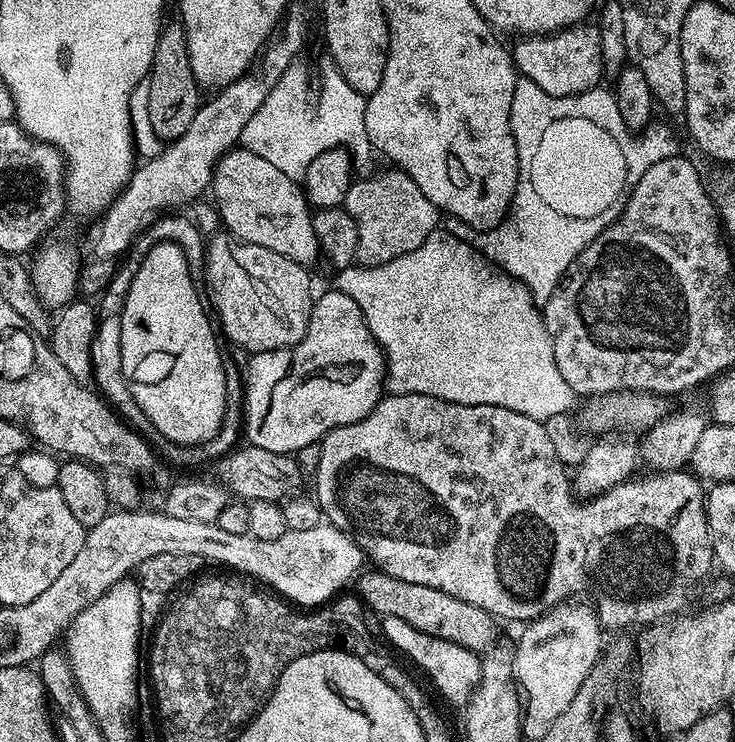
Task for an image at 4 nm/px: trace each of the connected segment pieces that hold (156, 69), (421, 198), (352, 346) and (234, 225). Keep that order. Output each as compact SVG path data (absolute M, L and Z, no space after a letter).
M165 23L160 30L158 46L154 46L154 62L147 78L150 84L149 114L154 133L163 142L171 142L182 138L186 130L194 122L194 114L202 103L201 85L196 83L194 70L190 66L188 53L188 35L184 32L184 25Z
M399 170L380 172L369 180L357 179L348 187L343 209L352 215L358 228L356 264L362 268L382 266L410 250L418 250L442 219L440 209L418 190L414 178Z
M331 291L315 297L306 334L293 348L257 352L249 359L248 368L246 364L248 444L297 454L304 446L323 440L330 430L366 418L381 400L386 388L384 351L366 326L358 302L345 292Z
M237 146L226 152L216 162L212 171L210 196L219 213L219 223L238 240L254 246L266 246L274 254L282 254L294 262L312 266L321 259L320 247L312 225L313 209L310 207L301 185L286 178L266 158Z

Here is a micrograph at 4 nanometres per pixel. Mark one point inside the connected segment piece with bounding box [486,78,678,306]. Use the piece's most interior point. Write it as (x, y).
(577, 160)

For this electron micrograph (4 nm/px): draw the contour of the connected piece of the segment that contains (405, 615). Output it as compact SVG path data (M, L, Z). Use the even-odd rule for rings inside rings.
M379 570L363 571L357 577L357 586L361 601L370 612L372 610L378 613L379 617L398 617L410 623L410 626L414 626L416 630L430 634L431 637L452 641L477 654L486 652L497 643L497 617L490 615L481 607L462 602L460 598L454 598L445 591L435 590L430 586L421 586L414 582L405 582Z

